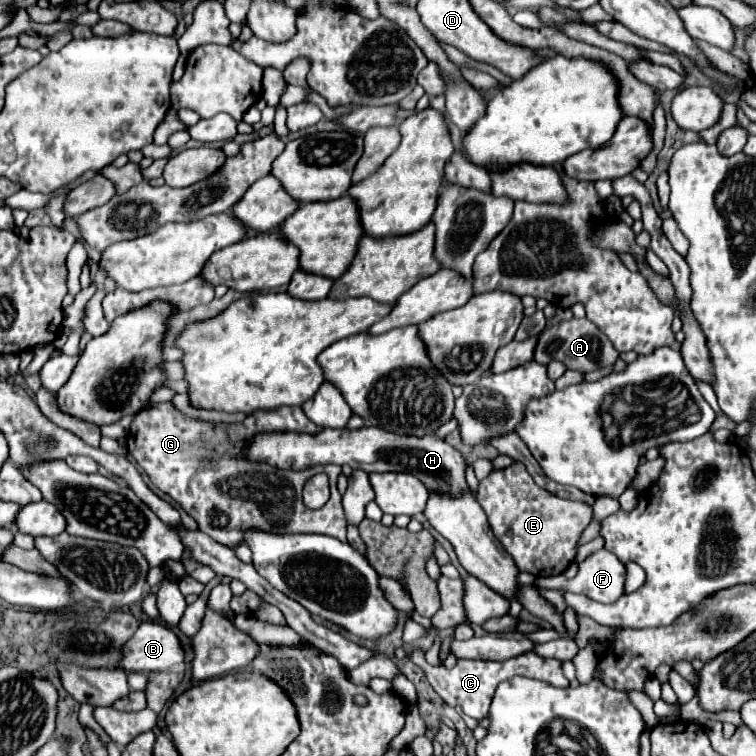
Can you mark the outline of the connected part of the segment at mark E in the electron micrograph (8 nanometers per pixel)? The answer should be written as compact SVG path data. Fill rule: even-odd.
M512 463L506 469L492 471L478 485L476 501L488 515L488 523L512 555L520 571L536 577L560 575L576 557L576 547L582 531L592 521L592 507L580 501L560 499L550 491L538 487L522 463Z

